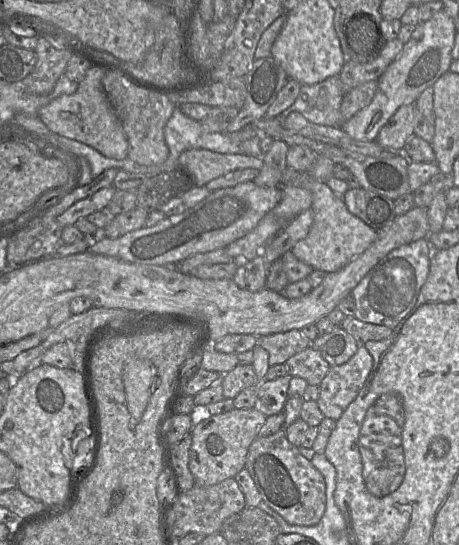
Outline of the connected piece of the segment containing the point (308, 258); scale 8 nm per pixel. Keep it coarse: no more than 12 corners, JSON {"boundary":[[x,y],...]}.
{"boundary":[[286,168],[281,186],[312,194],[313,223],[290,250],[314,270],[336,272],[377,231],[308,172]]}

